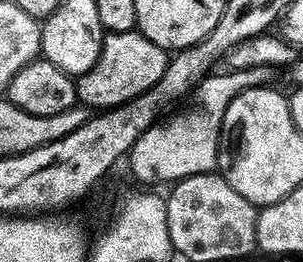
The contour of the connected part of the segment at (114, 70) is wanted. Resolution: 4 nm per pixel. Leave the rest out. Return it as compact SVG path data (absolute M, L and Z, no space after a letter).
M137 30L107 35L96 66L87 76L77 77L79 101L92 110L113 110L131 104L144 93L154 91L164 78L171 59L171 53L153 44Z

